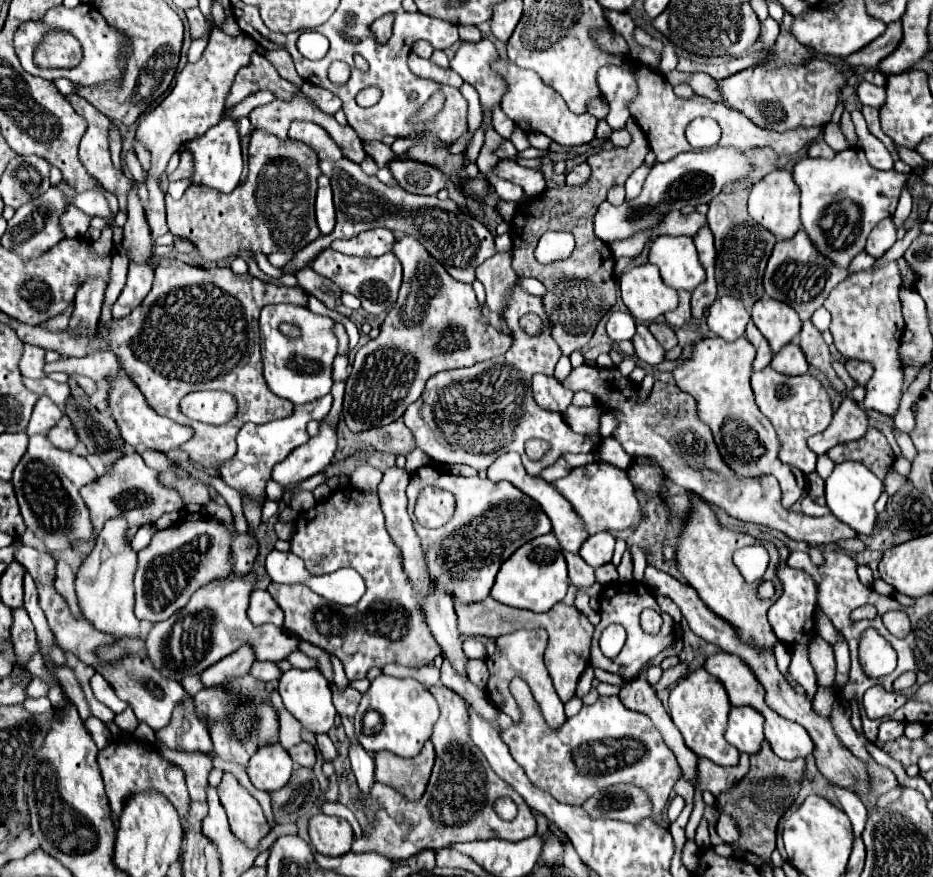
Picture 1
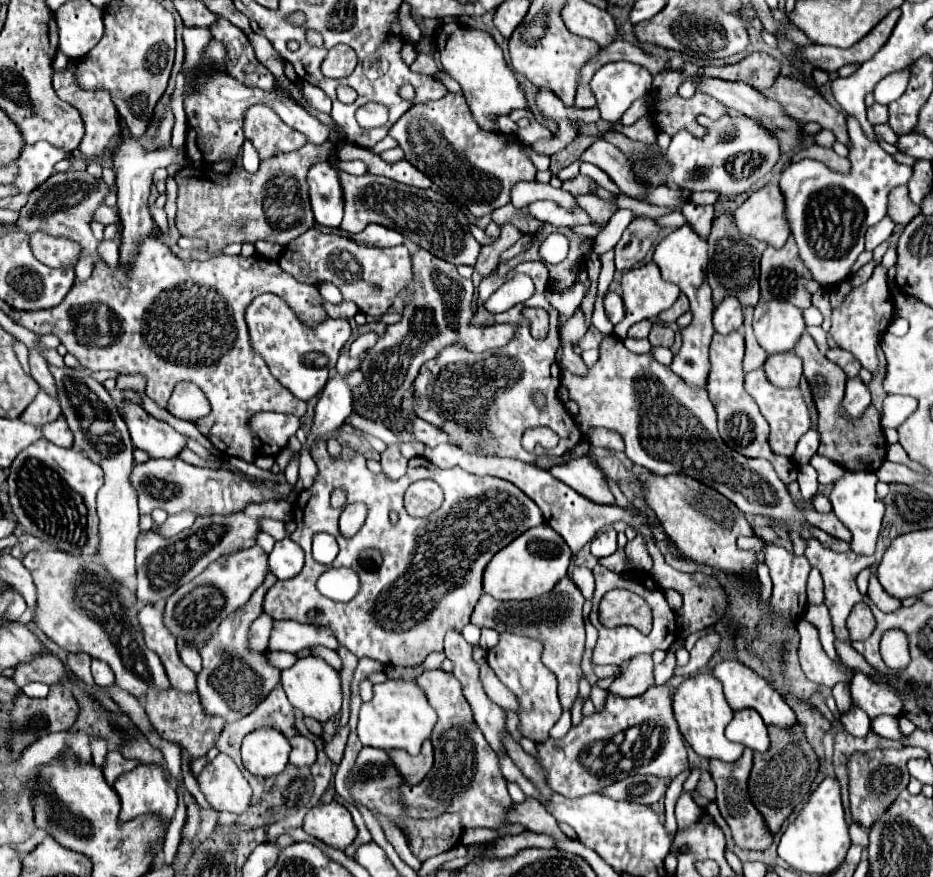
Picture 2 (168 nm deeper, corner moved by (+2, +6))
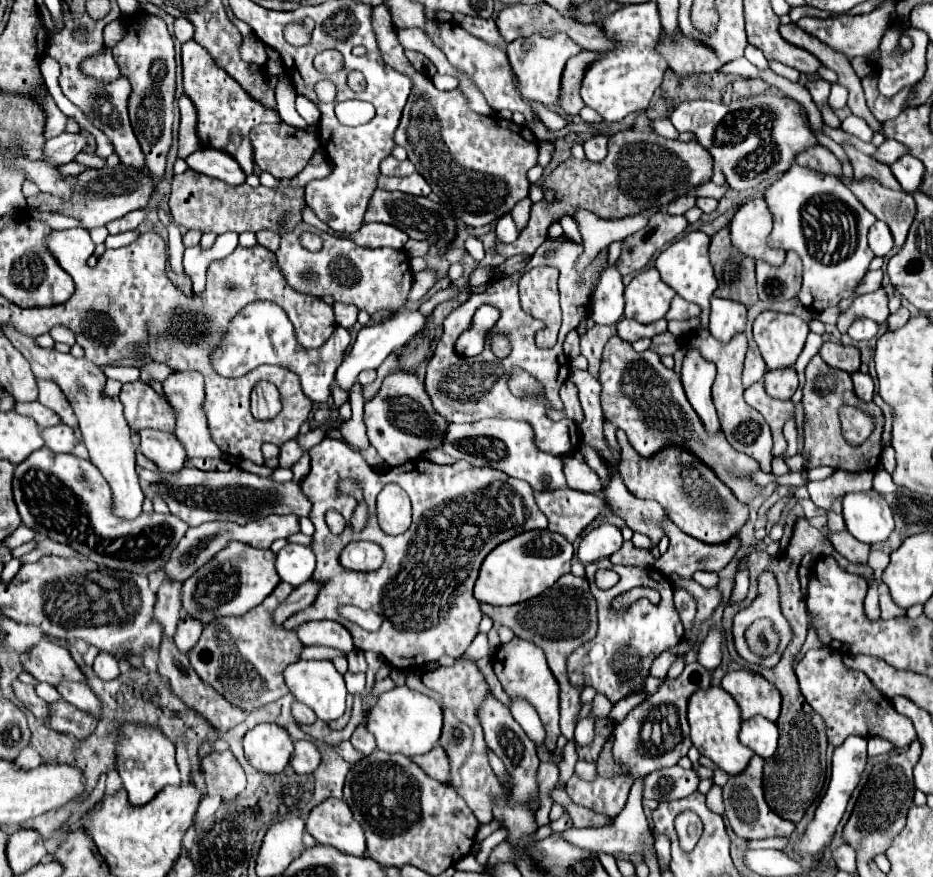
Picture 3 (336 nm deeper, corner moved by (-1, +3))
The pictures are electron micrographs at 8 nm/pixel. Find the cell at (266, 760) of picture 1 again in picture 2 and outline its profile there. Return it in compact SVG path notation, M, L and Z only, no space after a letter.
M259 728L245 736L241 746L243 766L253 776L275 776L287 766L291 746L287 738L275 728Z

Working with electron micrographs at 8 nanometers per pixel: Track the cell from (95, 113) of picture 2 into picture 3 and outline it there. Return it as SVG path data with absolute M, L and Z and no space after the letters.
M106 49L102 55L88 57L82 63L82 71L84 73L90 73L92 77L96 77L100 81L114 81L120 75L120 69L114 63L114 57L112 57L112 51L110 49Z

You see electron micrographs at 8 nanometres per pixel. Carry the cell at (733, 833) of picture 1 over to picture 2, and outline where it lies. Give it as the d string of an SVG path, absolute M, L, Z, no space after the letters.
M745 748L743 756L737 762L723 762L723 760L711 760L709 762L709 774L713 776L713 782L717 784L717 806L721 810L721 816L731 828L733 840L743 850L767 850L773 844L773 836L767 830L761 814L755 810L755 806L749 800L747 794L747 778L751 772L753 762L753 750Z

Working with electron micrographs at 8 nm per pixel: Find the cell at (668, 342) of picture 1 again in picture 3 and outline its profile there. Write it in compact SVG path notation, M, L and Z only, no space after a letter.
M664 331L660 335L656 335L652 339L652 345L650 345L650 351L658 353L658 355L672 355L674 351L678 351L680 345L678 345L678 339L670 333L670 331Z

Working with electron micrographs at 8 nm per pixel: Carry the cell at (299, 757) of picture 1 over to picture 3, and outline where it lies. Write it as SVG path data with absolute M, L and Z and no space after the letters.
M296 741L290 765L296 773L312 773L320 765L320 753L312 741Z

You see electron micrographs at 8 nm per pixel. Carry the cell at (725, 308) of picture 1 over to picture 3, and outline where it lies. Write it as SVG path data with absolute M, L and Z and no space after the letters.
M712 297L712 307L710 307L710 323L708 331L718 339L718 341L730 341L736 333L744 331L746 325L746 307L738 301L730 299L718 299Z

